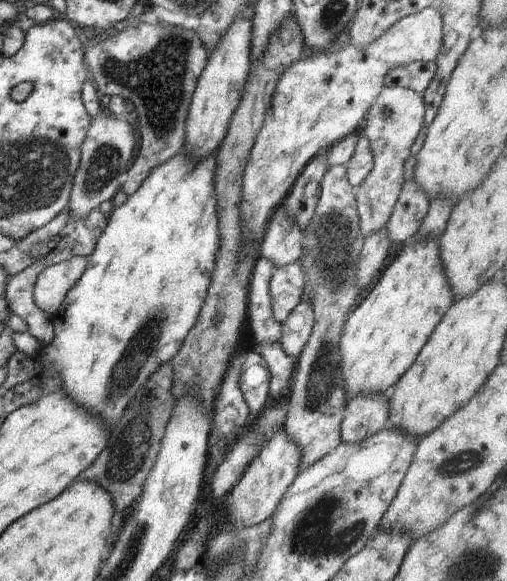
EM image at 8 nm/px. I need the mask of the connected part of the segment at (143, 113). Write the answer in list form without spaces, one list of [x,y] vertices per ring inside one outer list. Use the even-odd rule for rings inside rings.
[[[163,21],[155,25],[139,22],[124,31],[111,32],[104,37],[91,40],[82,46],[84,64],[90,73],[99,96],[111,95],[123,97],[130,108],[138,113],[137,128],[139,155],[126,171],[126,180],[122,191],[131,197],[136,189],[149,177],[158,165],[163,165],[182,151],[185,139],[185,126],[193,92],[205,69],[208,57],[200,37],[193,30],[170,26]]]

